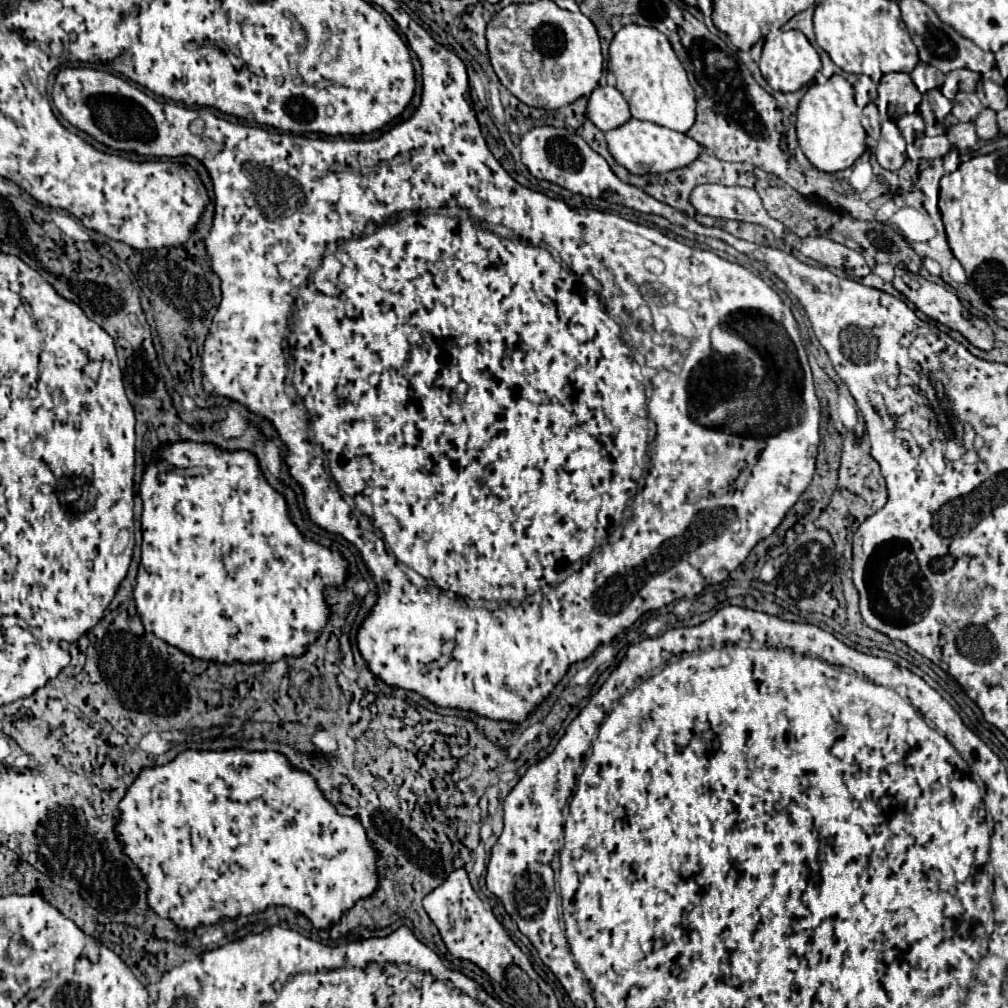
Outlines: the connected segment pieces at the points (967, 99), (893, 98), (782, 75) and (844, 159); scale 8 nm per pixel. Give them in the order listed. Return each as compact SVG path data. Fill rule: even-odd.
M959 91L957 97L953 99L953 111L951 113L959 121L975 121L977 115L981 113L981 109L983 109L983 105L974 92Z
M887 73L879 81L878 96L872 101L877 105L879 122L897 121L903 115L915 113L921 101L915 83L907 73Z
M787 31L775 37L767 37L761 53L761 75L775 91L799 91L815 79L815 73L821 69L819 53L813 49L809 39L801 31Z
M841 75L829 77L825 83L813 83L797 111L797 139L805 157L825 173L837 173L851 167L865 151L865 129L861 125L861 109L855 105L853 87Z

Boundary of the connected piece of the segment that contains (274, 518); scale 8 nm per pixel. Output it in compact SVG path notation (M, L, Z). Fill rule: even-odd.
M179 441L179 443L163 443L153 451L151 463L145 467L141 479L141 499L143 499L143 515L141 515L141 529L143 529L143 547L141 547L141 563L137 571L137 585L133 587L133 599L137 607L137 615L147 633L163 639L165 643L181 649L183 653L215 663L275 663L283 657L299 657L315 639L321 635L331 609L323 597L325 587L343 587L349 579L349 563L341 553L323 547L321 543L307 539L297 525L289 517L289 507L285 497L275 491L257 463L255 453L247 449L239 451L225 451L219 449L215 443L197 443L197 441Z

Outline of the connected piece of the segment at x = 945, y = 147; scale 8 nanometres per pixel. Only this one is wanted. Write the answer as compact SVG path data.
M945 134L937 135L937 137L923 135L915 141L915 149L921 159L937 159L937 157L943 157L951 149L951 145Z

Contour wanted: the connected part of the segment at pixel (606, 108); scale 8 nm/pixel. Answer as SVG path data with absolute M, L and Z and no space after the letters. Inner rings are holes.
M609 85L597 87L589 95L587 115L601 131L611 131L631 119L627 101L615 87L609 87Z

